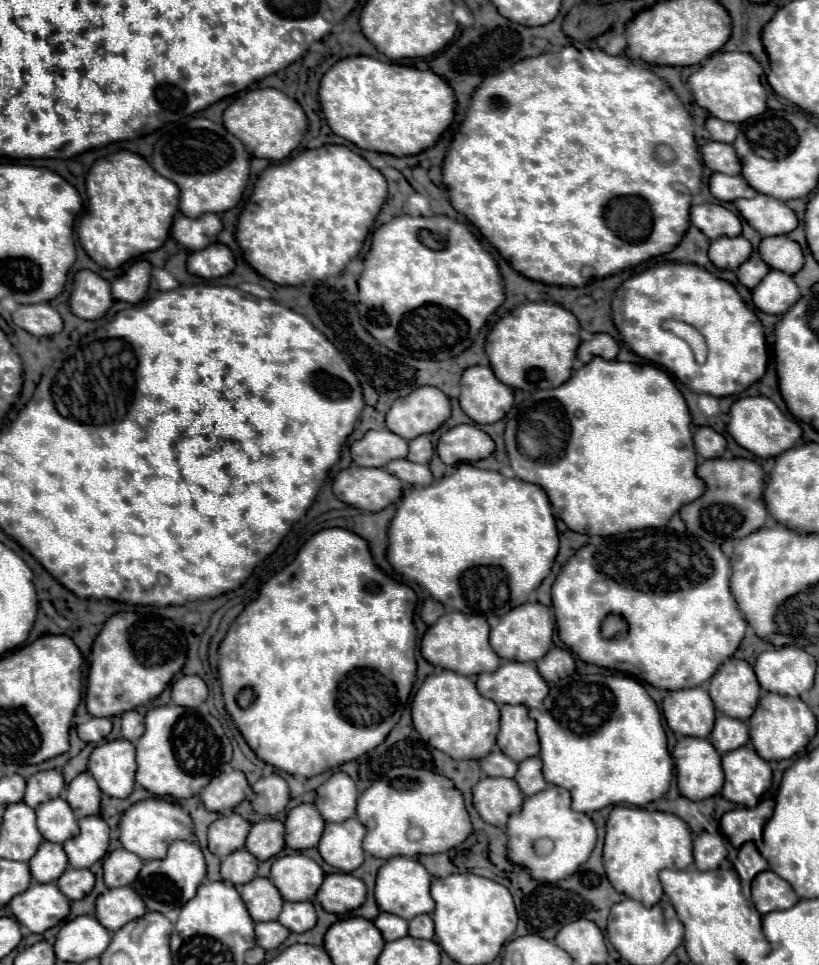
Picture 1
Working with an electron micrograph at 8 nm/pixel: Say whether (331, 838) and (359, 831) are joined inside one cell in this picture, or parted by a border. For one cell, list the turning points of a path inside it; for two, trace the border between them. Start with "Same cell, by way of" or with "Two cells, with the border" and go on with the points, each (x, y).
Same cell, by way of (345, 840)

